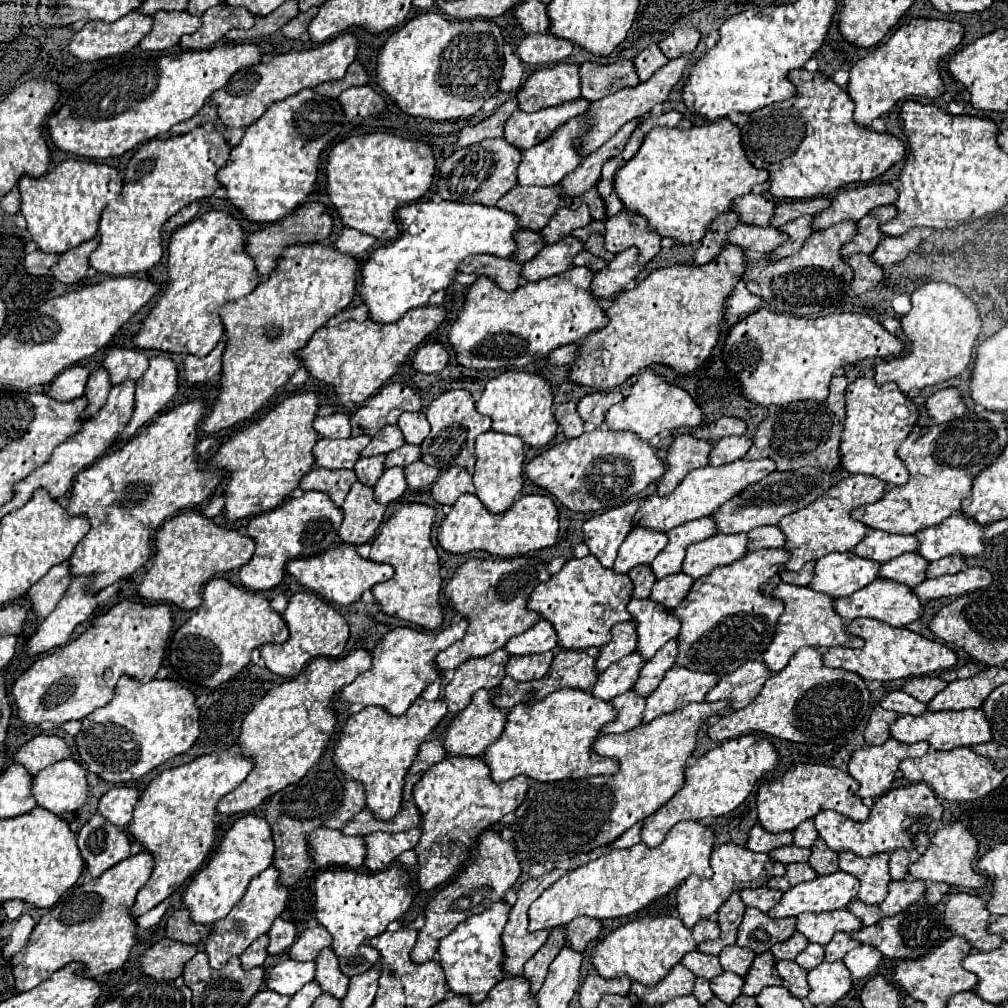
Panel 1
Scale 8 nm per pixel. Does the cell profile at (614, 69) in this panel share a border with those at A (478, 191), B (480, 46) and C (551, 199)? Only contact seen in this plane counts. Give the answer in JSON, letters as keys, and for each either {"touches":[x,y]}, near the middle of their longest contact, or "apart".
{"A":"apart","B":"apart","C":"apart"}

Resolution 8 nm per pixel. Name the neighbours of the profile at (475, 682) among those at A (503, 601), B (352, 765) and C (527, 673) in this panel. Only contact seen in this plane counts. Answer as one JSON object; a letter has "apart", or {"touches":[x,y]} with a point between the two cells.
{"A":{"touches":[479,656]},"B":{"touches":[445,704]},"C":{"touches":[505,666]}}

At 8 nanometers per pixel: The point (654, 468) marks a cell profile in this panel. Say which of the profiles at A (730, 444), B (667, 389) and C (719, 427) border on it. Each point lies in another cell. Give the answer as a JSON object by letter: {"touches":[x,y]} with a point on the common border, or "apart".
{"A":"apart","B":{"touches":[630,430]},"C":"apart"}

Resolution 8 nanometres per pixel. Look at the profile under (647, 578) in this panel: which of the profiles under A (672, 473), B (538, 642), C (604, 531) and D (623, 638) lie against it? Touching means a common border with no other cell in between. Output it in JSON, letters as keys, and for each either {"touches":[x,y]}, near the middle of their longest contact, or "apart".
{"A":"apart","B":"apart","C":"apart","D":"apart"}

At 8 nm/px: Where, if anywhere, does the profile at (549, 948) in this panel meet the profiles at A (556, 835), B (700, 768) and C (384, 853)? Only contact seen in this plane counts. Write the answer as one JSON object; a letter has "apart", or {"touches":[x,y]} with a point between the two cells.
{"A":"apart","B":"apart","C":"apart"}

